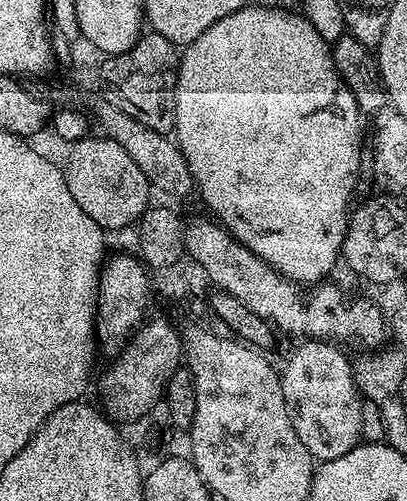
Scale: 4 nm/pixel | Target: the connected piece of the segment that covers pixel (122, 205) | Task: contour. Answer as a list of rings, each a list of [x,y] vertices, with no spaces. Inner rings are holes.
[[[87,135],[81,141],[73,142],[69,146],[70,158],[64,162],[64,172],[68,183],[68,191],[79,203],[84,215],[88,219],[95,221],[103,231],[110,229],[126,229],[135,224],[146,212],[151,204],[152,186],[145,177],[144,172],[136,167],[128,152],[120,147],[119,143],[113,142],[112,139],[104,138],[99,135]]]

